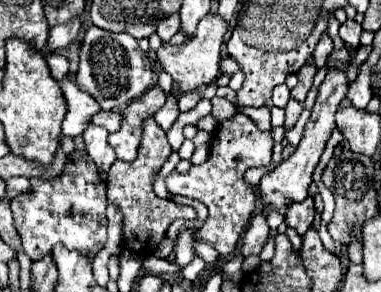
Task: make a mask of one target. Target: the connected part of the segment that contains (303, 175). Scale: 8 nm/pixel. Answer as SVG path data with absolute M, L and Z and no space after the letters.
M345 46L345 48L337 48L331 52L331 56L327 58L327 76L319 88L319 96L317 96L317 102L313 106L313 112L311 112L311 118L305 126L305 136L303 140L299 142L297 150L291 154L289 160L281 162L273 172L265 174L259 182L259 190L261 190L261 196L263 196L263 202L265 204L271 204L275 206L281 214L285 214L285 208L287 204L291 202L301 202L307 198L307 190L309 190L309 184L313 182L313 170L315 166L319 164L319 158L325 150L325 144L327 140L331 138L331 132L337 128L335 124L335 112L339 110L339 104L341 100L347 96L349 92L349 80L347 80L347 74L345 74L345 66L349 66L351 58L351 48Z

